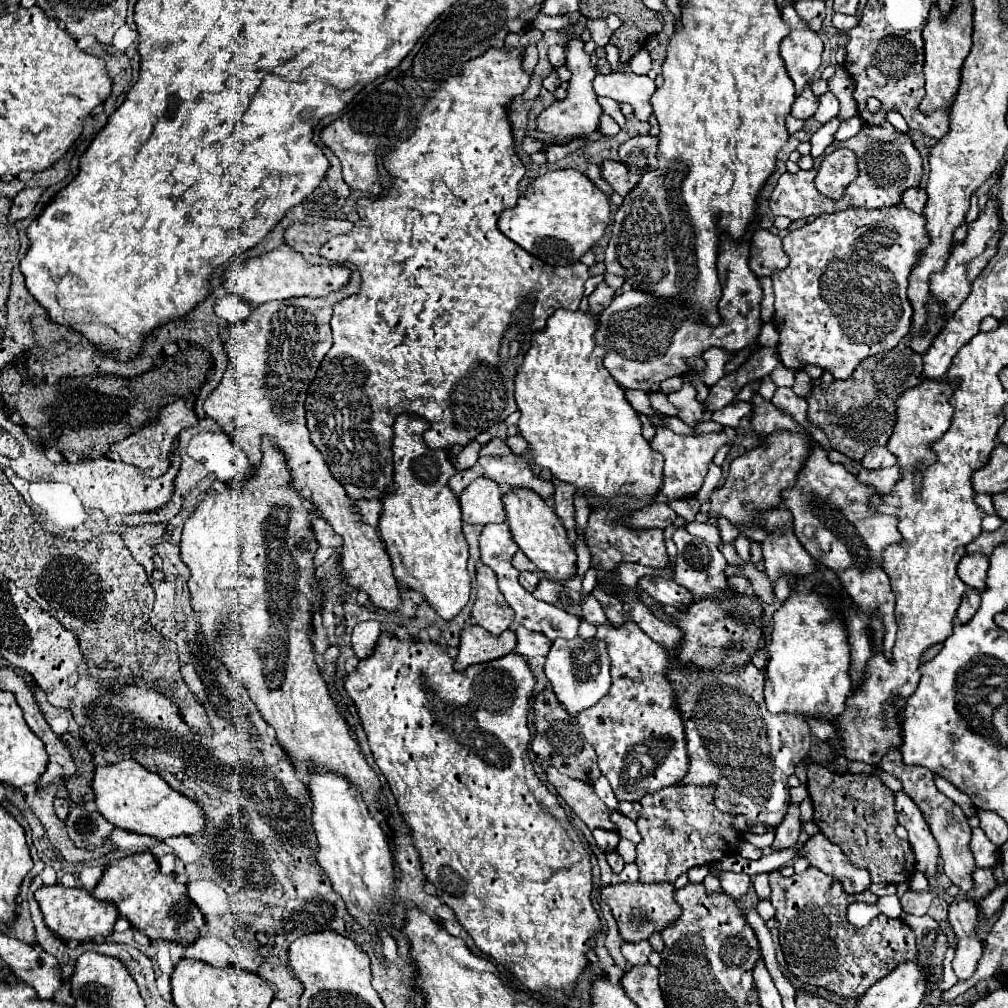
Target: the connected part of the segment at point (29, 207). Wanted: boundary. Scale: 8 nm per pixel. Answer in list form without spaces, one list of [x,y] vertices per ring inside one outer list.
[[[28,188],[28,190],[22,190],[22,192],[14,198],[14,202],[12,202],[8,220],[10,220],[12,224],[16,224],[16,222],[28,218],[28,216],[32,214],[32,210],[34,210],[34,206],[36,206],[40,194],[42,194],[42,188]]]

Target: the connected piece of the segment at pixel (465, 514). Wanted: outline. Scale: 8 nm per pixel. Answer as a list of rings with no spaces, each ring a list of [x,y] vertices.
[[[478,478],[460,494],[462,520],[468,524],[502,524],[506,522],[502,492],[494,480]]]

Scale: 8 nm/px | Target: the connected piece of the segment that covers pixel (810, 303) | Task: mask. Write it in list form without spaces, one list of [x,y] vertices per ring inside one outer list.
[[[904,206],[858,210],[818,216],[812,224],[790,232],[784,242],[784,250],[790,256],[788,268],[772,274],[776,312],[774,324],[780,332],[778,356],[790,370],[802,370],[812,364],[834,376],[834,380],[848,380],[856,366],[870,356],[892,350],[912,326],[912,306],[906,298],[908,276],[918,260],[918,254],[926,246],[924,216]]]

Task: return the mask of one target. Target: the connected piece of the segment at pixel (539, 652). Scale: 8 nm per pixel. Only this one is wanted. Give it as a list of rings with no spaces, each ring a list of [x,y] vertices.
[[[522,626],[516,628],[516,636],[518,636],[518,644],[516,644],[516,652],[532,658],[532,656],[546,656],[550,650],[550,640],[534,630],[526,630]]]

